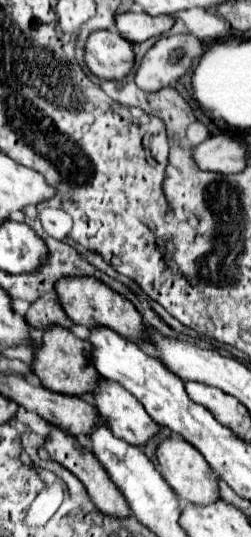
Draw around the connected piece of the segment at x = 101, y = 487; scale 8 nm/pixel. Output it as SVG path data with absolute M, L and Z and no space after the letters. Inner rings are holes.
M52 426L52 432L50 432L50 436L48 436L46 444L44 444L44 450L50 454L52 460L56 460L64 468L68 468L86 486L88 496L92 498L94 506L100 512L104 512L106 516L120 516L120 518L124 518L126 514L130 514L130 508L128 508L128 502L124 500L124 494L108 480L108 472L104 472L104 466L92 456L92 452L86 446L82 446L78 442L78 438L74 438L68 432Z

